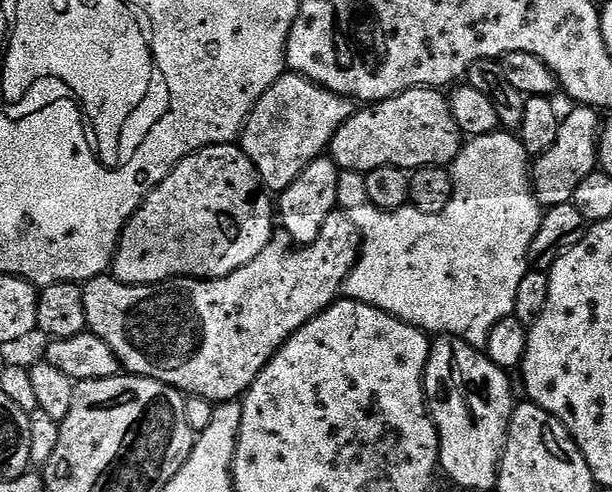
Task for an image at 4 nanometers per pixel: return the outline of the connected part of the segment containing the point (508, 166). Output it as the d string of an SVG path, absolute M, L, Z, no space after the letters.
M497 130L485 136L471 137L461 147L458 158L452 161L450 171L452 173L452 181L454 182L454 198L450 198L450 206L446 206L446 210L442 210L438 214L422 214L419 210L411 206L399 208L397 212L387 212L381 208L376 208L374 205L368 203L364 176L359 172L341 171L336 203L343 211L351 215L354 226L358 226L362 241L360 245L360 259L353 266L350 275L344 279L342 292L347 299L357 300L363 304L374 306L378 310L388 312L391 316L397 316L399 320L406 322L410 326L421 328L424 332L457 336L458 339L466 341L470 346L483 350L490 338L490 330L494 330L494 326L498 326L498 322L502 322L502 318L515 313L518 285L522 282L524 275L530 270L528 263L530 242L534 242L534 234L538 234L538 226L542 222L545 209L532 190L530 157L528 152L524 148L519 135L513 134L511 131Z

